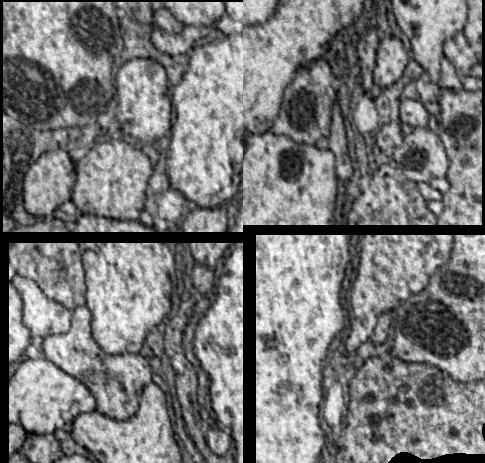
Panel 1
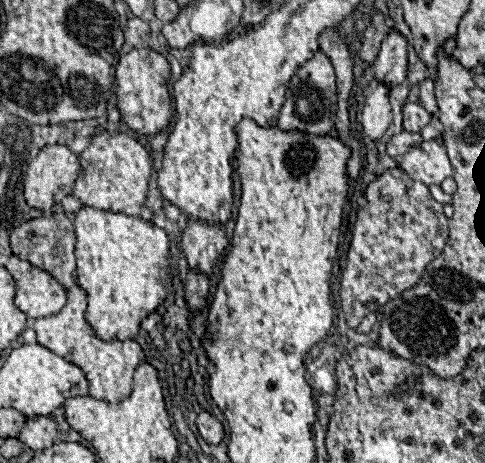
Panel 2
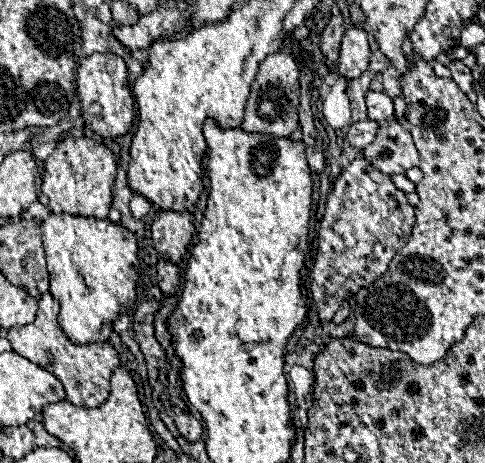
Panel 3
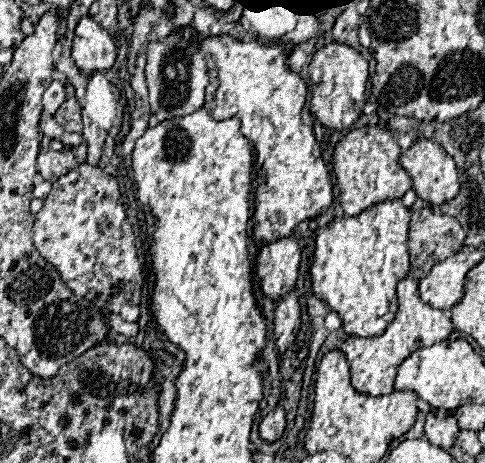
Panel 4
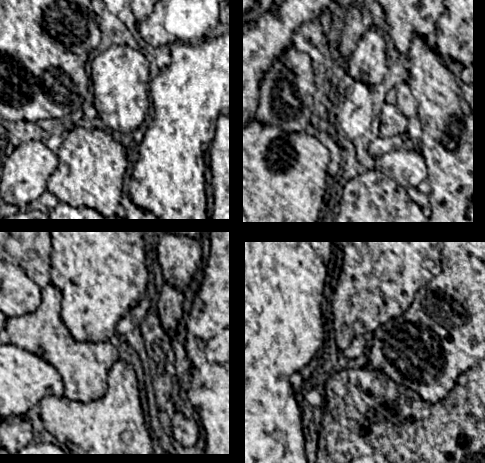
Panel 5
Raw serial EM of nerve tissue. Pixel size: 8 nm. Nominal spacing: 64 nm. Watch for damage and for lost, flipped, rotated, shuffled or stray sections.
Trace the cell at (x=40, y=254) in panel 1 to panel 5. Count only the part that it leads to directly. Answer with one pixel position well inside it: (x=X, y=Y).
(x=25, y=244)

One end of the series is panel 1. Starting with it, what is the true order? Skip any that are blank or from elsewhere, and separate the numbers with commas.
1, 3, 2, 5, 4

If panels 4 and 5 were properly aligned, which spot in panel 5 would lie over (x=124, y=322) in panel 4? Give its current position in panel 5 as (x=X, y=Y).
(x=351, y=346)

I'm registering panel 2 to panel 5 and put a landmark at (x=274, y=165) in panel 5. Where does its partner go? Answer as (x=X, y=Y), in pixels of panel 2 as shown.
(x=297, y=162)

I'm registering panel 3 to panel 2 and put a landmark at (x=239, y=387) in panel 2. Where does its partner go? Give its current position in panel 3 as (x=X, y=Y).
(x=216, y=383)

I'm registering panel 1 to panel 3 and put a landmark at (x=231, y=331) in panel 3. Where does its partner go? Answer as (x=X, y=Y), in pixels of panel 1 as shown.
(x=270, y=339)

